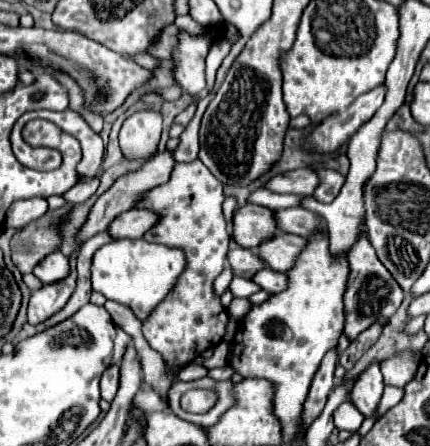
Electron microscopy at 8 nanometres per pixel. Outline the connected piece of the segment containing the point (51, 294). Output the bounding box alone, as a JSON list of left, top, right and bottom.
[27,255,77,325]

